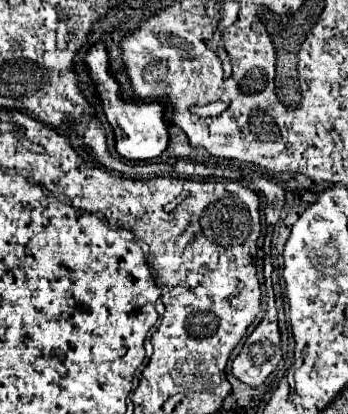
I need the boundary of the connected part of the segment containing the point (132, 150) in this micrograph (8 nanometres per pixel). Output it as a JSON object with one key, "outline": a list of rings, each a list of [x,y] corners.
{"outline":[[[95,43],[85,53],[85,69],[89,79],[100,94],[101,105],[108,123],[115,133],[115,149],[127,161],[147,161],[159,157],[169,141],[167,127],[163,123],[163,107],[159,103],[143,103],[121,97],[118,83],[107,73],[107,51],[103,43]]]}

